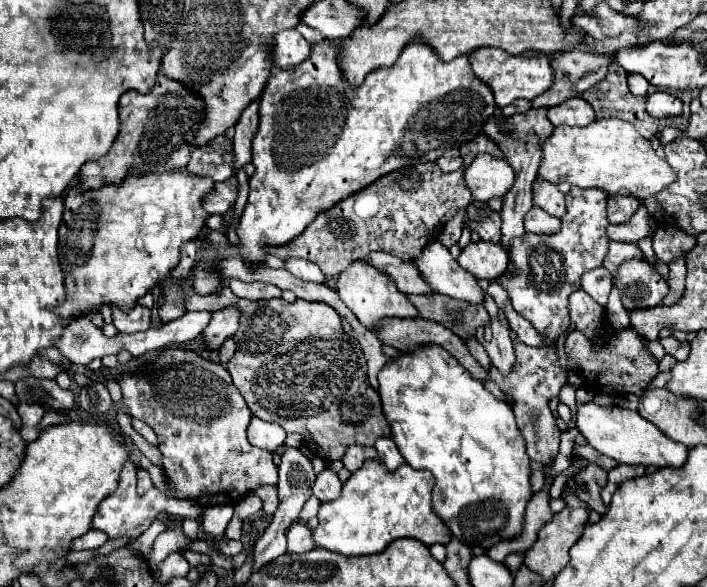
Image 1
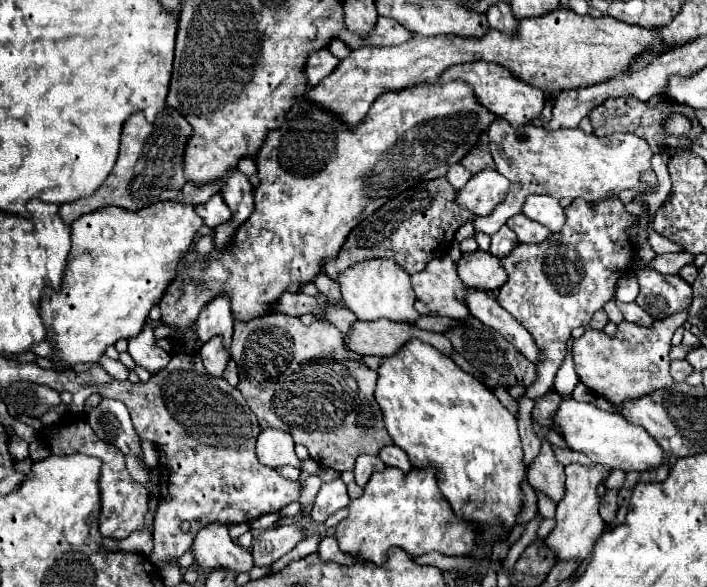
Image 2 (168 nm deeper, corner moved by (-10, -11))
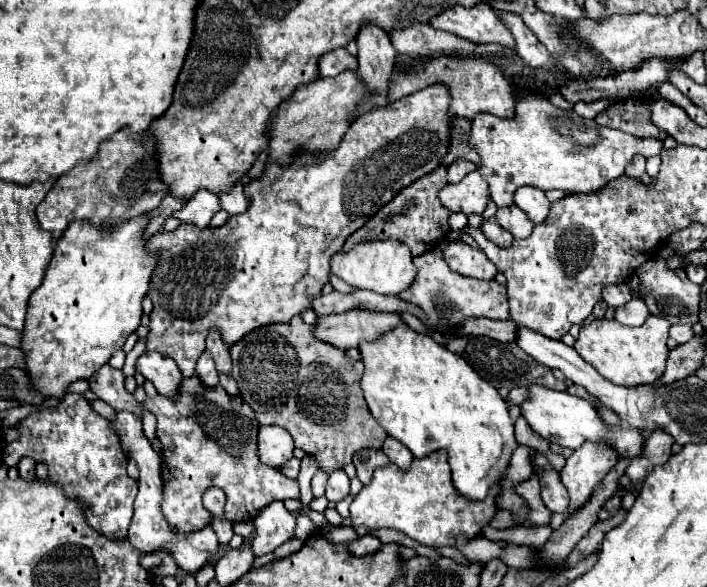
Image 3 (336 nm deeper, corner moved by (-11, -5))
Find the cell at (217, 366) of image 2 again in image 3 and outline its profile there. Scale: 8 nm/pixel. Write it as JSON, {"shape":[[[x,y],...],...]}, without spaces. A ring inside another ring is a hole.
{"shape":[[[204,350],[204,354],[198,360],[196,376],[202,380],[202,384],[208,384],[208,386],[216,386],[218,384],[218,370],[216,370],[214,358],[212,358],[212,354],[208,350]]]}

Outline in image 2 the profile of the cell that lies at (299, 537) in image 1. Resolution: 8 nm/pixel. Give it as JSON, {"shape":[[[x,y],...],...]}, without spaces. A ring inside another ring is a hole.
{"shape":[[[329,536],[323,538],[323,542],[319,544],[319,550],[317,552],[319,552],[319,556],[323,560],[355,560],[353,556],[347,556],[347,552],[339,550],[337,540],[335,538],[329,538]]]}

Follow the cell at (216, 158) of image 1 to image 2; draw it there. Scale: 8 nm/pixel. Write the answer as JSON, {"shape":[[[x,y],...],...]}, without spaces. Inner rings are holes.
{"shape":[[[225,180],[219,182],[211,182],[211,184],[203,184],[203,186],[195,186],[195,184],[185,184],[177,196],[177,202],[185,202],[185,204],[203,204],[207,202],[213,194],[217,194],[221,190]]]}

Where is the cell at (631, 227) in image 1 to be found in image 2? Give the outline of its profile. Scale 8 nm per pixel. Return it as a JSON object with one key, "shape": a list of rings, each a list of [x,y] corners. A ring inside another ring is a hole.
{"shape":[[[649,228],[649,244],[651,244],[651,248],[655,250],[655,254],[669,254],[669,252],[679,252],[679,250],[683,250],[679,244],[675,244],[675,242],[671,242],[671,240],[655,234],[651,228]]]}

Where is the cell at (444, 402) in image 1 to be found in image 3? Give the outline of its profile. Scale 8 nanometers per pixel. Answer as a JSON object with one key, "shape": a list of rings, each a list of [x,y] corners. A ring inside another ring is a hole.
{"shape":[[[396,326],[380,342],[360,342],[362,362],[366,364],[362,376],[362,390],[372,416],[388,432],[388,436],[402,442],[414,458],[424,458],[434,450],[446,450],[452,468],[452,482],[456,490],[470,500],[486,498],[490,488],[498,486],[510,466],[514,448],[518,446],[514,436],[514,422],[508,414],[506,400],[482,380],[458,354],[436,344],[432,338],[414,332],[412,328]]]}

